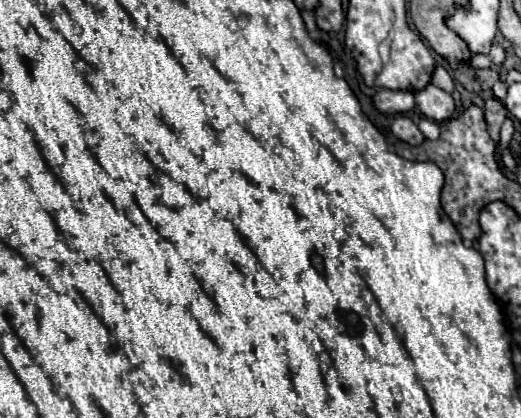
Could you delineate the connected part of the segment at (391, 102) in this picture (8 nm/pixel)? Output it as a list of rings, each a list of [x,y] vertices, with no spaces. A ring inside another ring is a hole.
[[[380,90],[374,94],[374,106],[384,114],[402,114],[414,108],[414,96],[412,92]]]

